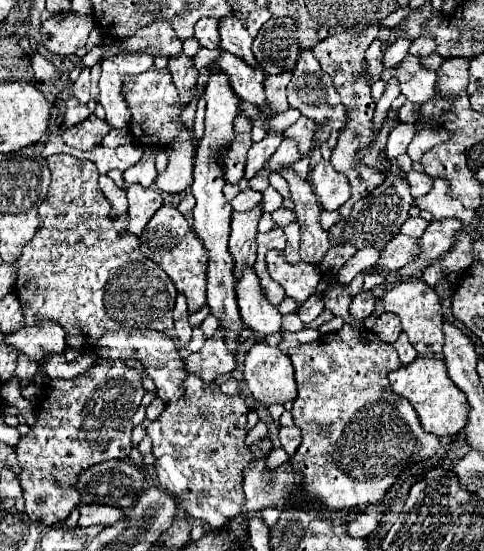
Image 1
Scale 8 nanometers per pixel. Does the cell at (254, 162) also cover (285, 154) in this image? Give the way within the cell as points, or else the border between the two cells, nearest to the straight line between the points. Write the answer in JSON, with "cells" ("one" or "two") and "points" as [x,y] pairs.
{"cells":"two","points":[[265,171],[265,165],[267,164],[267,161],[273,156],[273,153],[275,153],[276,148],[279,147],[279,145],[281,144],[283,136]]}

